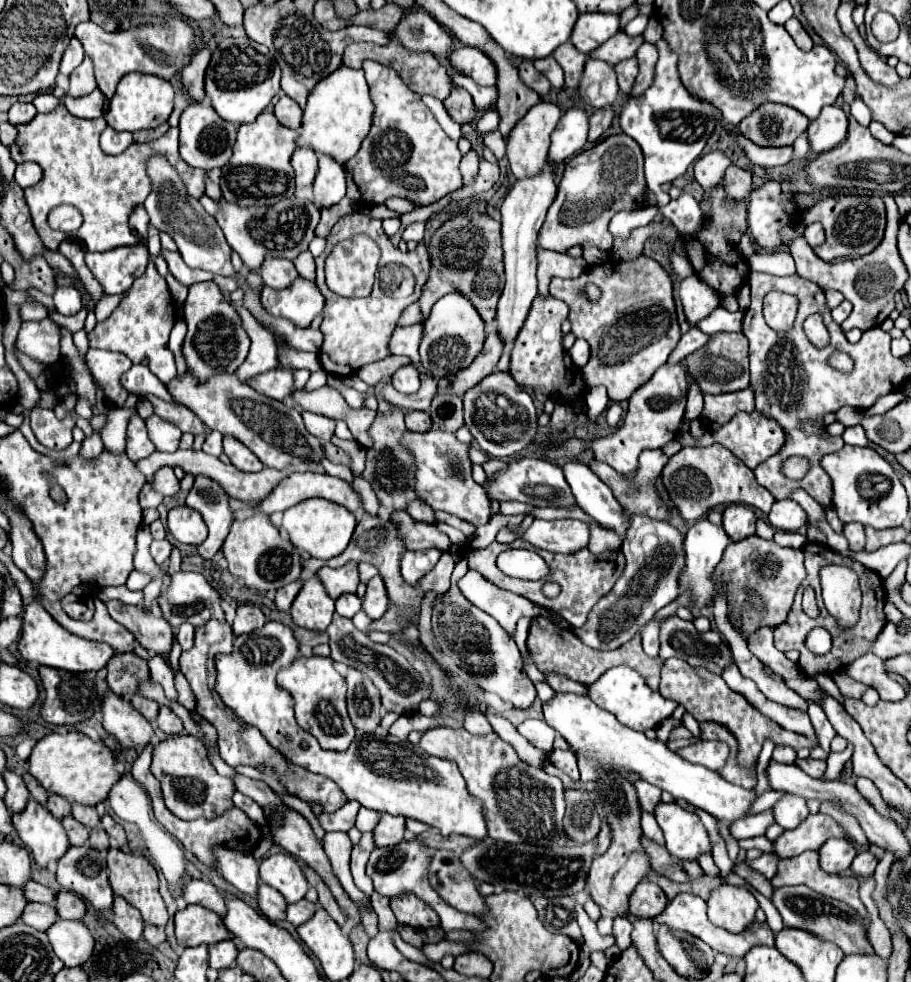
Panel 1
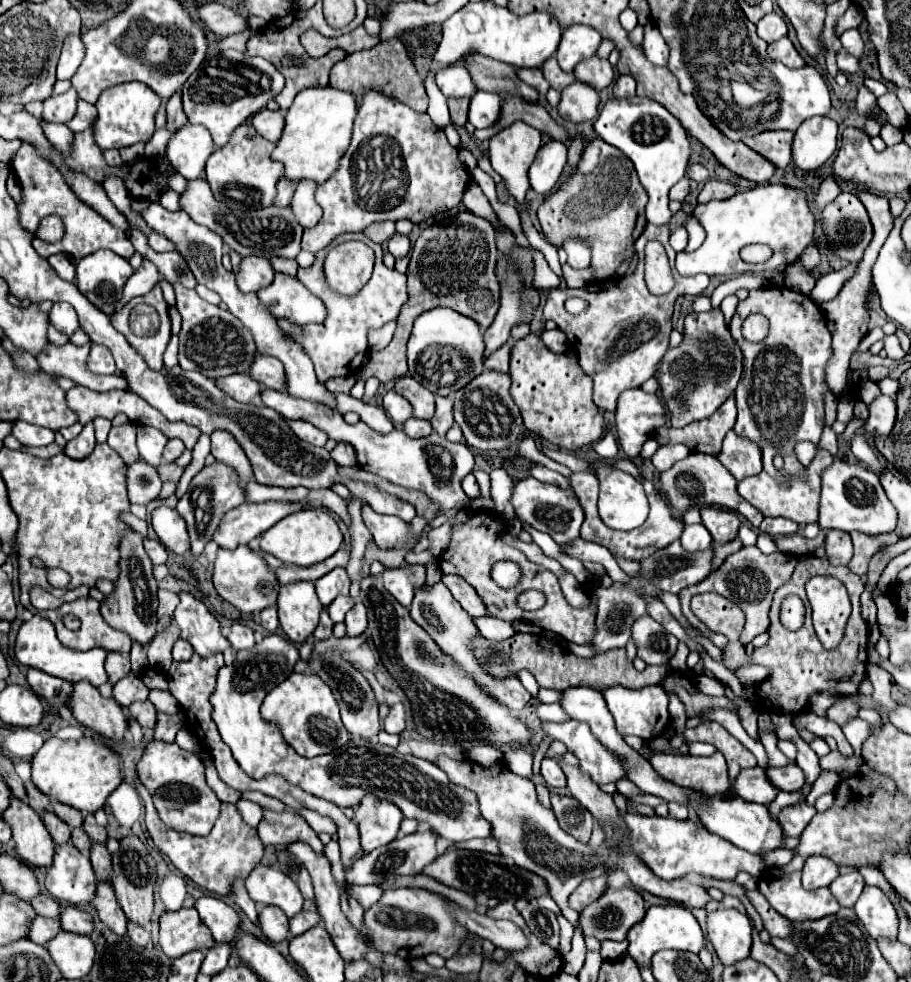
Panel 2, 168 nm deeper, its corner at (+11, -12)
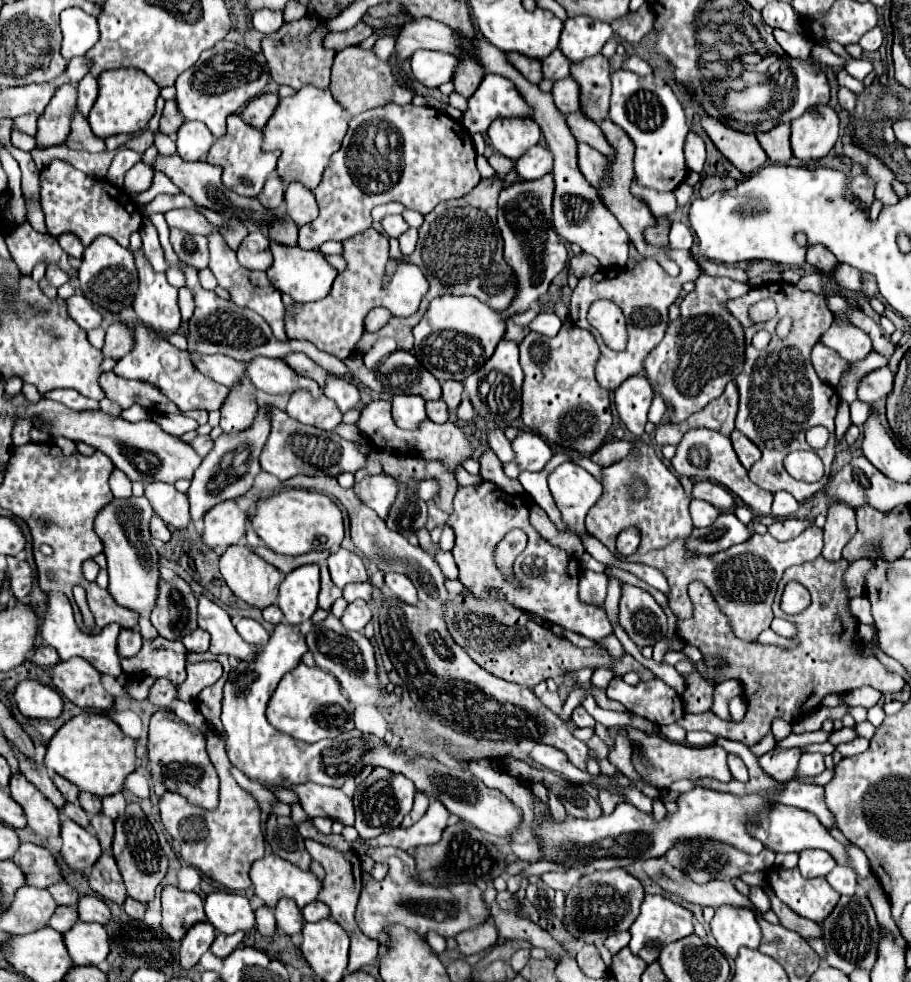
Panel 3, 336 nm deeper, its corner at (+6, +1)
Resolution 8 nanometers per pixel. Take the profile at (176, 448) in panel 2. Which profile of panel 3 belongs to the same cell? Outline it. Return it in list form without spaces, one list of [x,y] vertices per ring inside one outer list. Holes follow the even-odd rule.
[[[169,414],[169,416],[155,416],[157,424],[171,436],[181,436],[189,430],[195,430],[199,424],[193,418],[187,418],[183,414]]]

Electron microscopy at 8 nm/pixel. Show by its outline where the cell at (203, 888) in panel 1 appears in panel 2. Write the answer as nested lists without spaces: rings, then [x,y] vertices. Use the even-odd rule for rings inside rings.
[[[204,895],[196,901],[196,911],[200,913],[202,923],[212,931],[212,937],[216,939],[216,943],[234,941],[240,929],[240,917],[230,905],[226,905],[222,899]]]

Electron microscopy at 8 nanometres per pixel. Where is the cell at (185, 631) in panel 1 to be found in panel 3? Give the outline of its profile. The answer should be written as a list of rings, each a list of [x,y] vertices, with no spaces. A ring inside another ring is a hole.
[[[197,628],[197,630],[193,630],[191,634],[183,636],[181,642],[183,642],[183,646],[185,646],[189,652],[205,652],[205,650],[209,648],[209,634],[207,634],[205,630]]]

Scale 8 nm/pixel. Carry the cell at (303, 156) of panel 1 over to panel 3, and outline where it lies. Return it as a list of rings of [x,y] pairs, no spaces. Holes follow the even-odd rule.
[[[273,172],[273,174],[269,176],[269,180],[265,182],[265,188],[263,188],[259,200],[261,200],[265,206],[269,206],[269,208],[279,208],[279,206],[283,204],[283,200],[285,200],[283,196],[285,196],[285,184],[283,184],[281,178],[277,176],[277,172]]]

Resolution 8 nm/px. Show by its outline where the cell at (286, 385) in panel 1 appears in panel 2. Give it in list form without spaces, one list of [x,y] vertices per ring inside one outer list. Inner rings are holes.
[[[236,373],[232,377],[220,377],[216,379],[216,385],[220,385],[220,389],[228,393],[228,397],[236,399],[238,403],[250,403],[256,395],[260,395],[260,385],[246,373]]]

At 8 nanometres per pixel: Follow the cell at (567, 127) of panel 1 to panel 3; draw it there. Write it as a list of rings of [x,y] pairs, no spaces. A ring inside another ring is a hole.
[[[537,144],[515,162],[515,170],[523,180],[539,180],[553,170],[553,154],[547,146]]]

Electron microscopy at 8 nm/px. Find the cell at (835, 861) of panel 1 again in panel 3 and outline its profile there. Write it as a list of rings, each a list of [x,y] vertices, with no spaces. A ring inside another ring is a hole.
[[[805,850],[799,854],[799,870],[805,878],[827,876],[835,866],[837,862],[825,850]]]

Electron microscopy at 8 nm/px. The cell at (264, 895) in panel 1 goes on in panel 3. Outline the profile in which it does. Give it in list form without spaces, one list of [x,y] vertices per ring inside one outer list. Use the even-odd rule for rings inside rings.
[[[281,898],[277,902],[277,906],[275,906],[275,920],[277,920],[277,928],[283,930],[289,936],[299,934],[303,924],[305,924],[299,906],[293,900],[289,900],[289,898]]]

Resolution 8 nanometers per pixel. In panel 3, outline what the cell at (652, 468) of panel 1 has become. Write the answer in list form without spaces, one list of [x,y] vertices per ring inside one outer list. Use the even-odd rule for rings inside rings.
[[[637,440],[639,452],[601,470],[601,484],[603,494],[597,504],[589,510],[585,518],[587,532],[601,540],[619,560],[627,562],[641,562],[661,570],[669,582],[669,608],[681,620],[691,616],[691,600],[687,596],[687,586],[691,580],[701,580],[711,588],[717,604],[729,616],[733,624],[733,632],[743,640],[757,640],[757,634],[767,630],[773,612],[771,604],[775,598],[777,582],[781,580],[785,568],[793,564],[803,564],[815,560],[823,550],[823,530],[817,526],[807,528],[797,538],[779,542],[771,534],[753,534],[743,544],[731,546],[725,552],[715,556],[687,556],[683,548],[685,530],[691,530],[691,514],[689,514],[689,498],[683,492],[681,482],[677,476],[657,458],[655,450],[645,442]],[[629,476],[641,476],[649,484],[649,496],[641,504],[629,504],[625,488],[629,488]],[[625,528],[637,528],[641,532],[641,544],[633,556],[623,556],[615,548],[615,538]]]

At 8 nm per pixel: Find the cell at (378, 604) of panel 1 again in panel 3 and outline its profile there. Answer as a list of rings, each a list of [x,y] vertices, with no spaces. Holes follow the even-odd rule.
[[[355,600],[347,606],[341,624],[349,630],[363,630],[367,626],[367,622],[371,620],[371,608],[365,600]]]

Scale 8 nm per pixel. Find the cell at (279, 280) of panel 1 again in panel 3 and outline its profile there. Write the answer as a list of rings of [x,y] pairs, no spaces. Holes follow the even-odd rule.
[[[261,232],[247,234],[237,250],[237,260],[247,270],[265,272],[271,266],[271,250],[269,250],[267,236],[263,236]]]

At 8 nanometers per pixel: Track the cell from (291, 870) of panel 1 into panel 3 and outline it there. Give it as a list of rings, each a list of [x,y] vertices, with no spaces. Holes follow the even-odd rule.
[[[263,856],[255,860],[251,866],[251,882],[253,882],[255,894],[271,908],[275,908],[275,904],[281,898],[293,898],[297,906],[303,908],[305,904],[313,902],[321,890],[321,882],[311,872],[301,872],[301,868],[289,864],[287,860],[281,860],[279,856]]]

